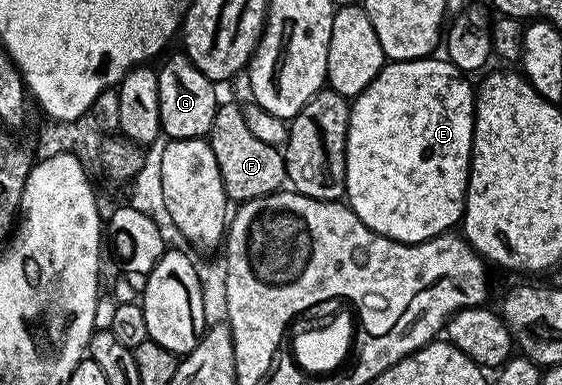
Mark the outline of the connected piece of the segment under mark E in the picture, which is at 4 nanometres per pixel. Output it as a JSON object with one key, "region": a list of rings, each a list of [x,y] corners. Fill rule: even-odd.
{"region":[[[427,57],[425,59],[407,59],[405,61],[390,61],[382,68],[378,76],[373,79],[369,85],[363,89],[358,95],[353,96],[350,103],[350,120],[348,121],[348,137],[346,138],[346,193],[344,196],[345,202],[354,210],[356,217],[360,217],[360,221],[364,221],[364,225],[368,225],[370,231],[375,231],[377,235],[383,235],[389,239],[395,239],[401,243],[423,243],[426,239],[431,239],[437,235],[449,232],[450,227],[459,222],[462,217],[462,210],[466,207],[466,186],[470,180],[470,150],[474,144],[474,97],[476,94],[475,88],[470,87],[467,76],[456,65],[452,65],[450,60],[445,57]]]}

